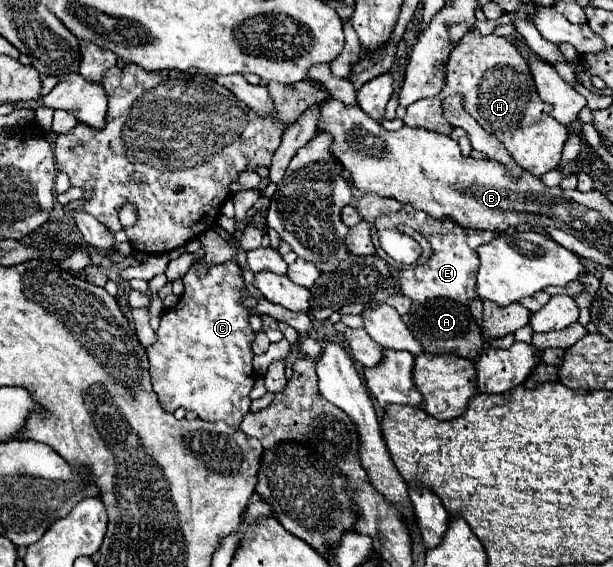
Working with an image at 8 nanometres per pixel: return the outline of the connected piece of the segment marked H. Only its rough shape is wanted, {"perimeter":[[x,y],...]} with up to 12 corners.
{"perimeter":[[479,51],[445,65],[437,97],[409,127],[450,135],[443,100],[465,111],[541,177],[561,161],[567,127],[549,117],[527,59]]}

